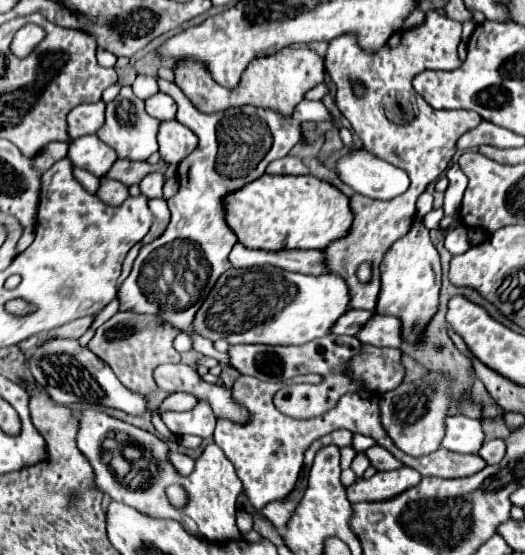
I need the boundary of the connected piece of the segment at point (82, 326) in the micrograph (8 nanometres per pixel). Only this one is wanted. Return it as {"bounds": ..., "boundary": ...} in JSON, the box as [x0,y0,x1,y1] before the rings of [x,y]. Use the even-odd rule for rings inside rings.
{"bounds":[47,314,95,338],"boundary":[[[91,314],[91,316],[77,318],[77,320],[73,320],[73,322],[67,322],[67,324],[61,326],[61,328],[49,332],[47,336],[59,336],[59,338],[81,338],[81,336],[89,330],[89,326],[93,324],[93,320],[95,320],[93,314]]]}

